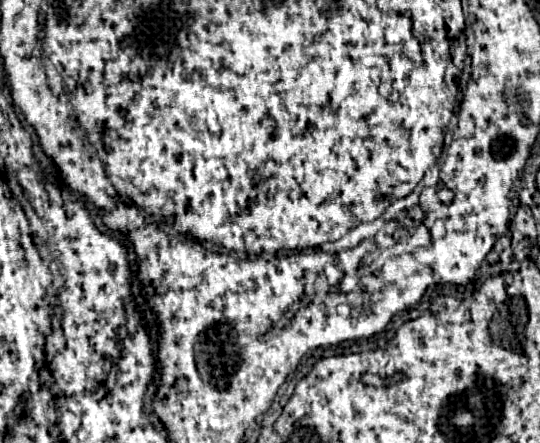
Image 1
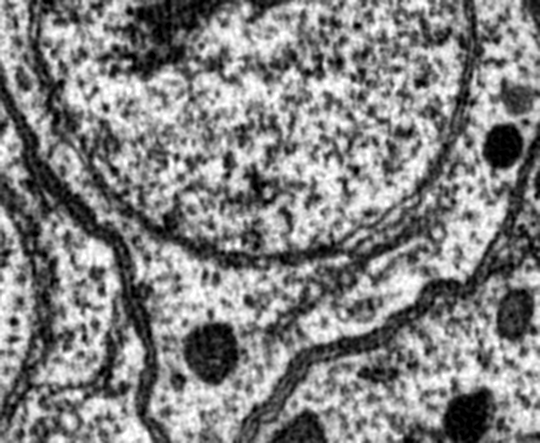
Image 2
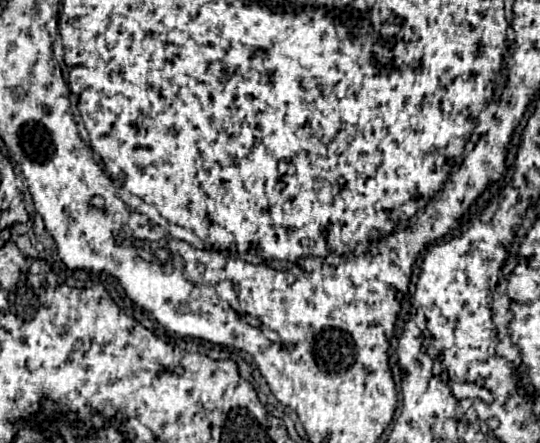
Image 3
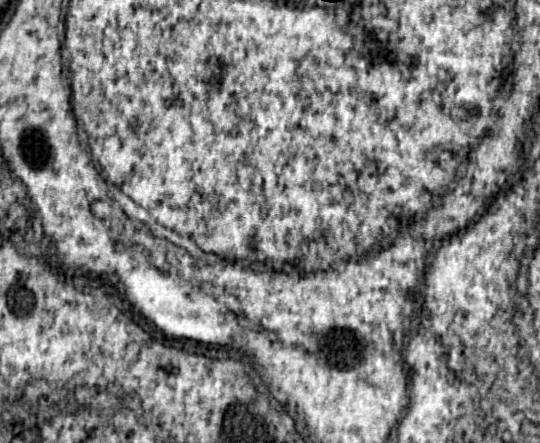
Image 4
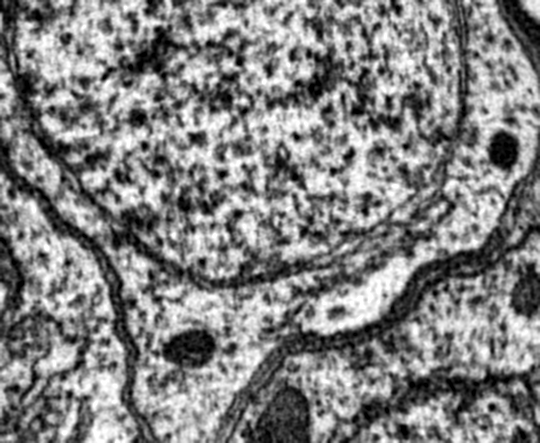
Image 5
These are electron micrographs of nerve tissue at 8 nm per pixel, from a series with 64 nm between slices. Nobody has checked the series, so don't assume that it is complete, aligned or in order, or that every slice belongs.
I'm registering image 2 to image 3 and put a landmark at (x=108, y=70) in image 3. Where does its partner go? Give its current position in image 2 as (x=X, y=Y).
(x=427, y=72)

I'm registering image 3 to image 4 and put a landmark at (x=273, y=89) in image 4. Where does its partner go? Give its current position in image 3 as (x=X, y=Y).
(x=279, y=93)

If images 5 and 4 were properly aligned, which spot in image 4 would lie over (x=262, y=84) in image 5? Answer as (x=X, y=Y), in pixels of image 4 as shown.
(x=274, y=86)

